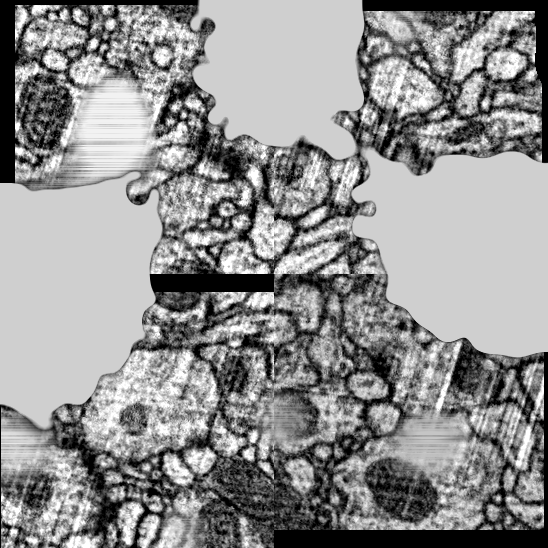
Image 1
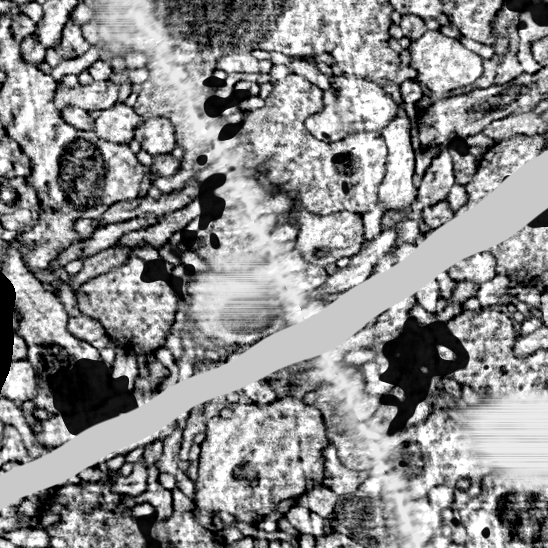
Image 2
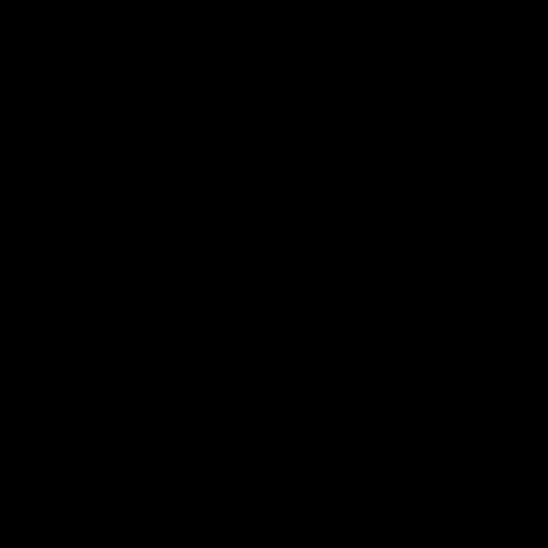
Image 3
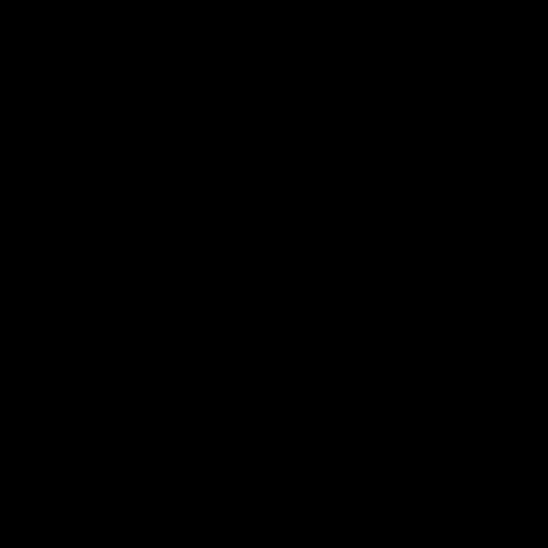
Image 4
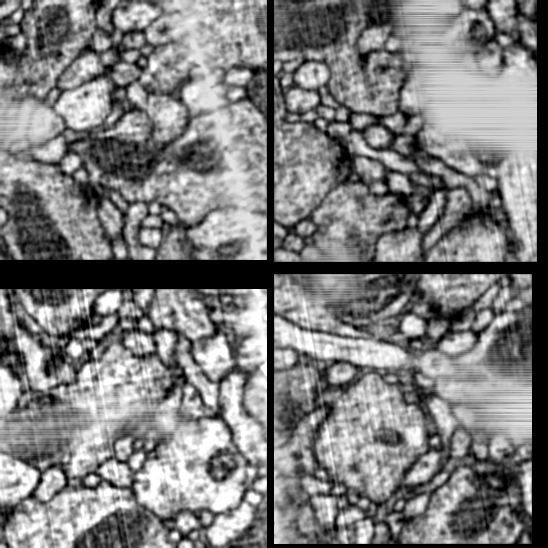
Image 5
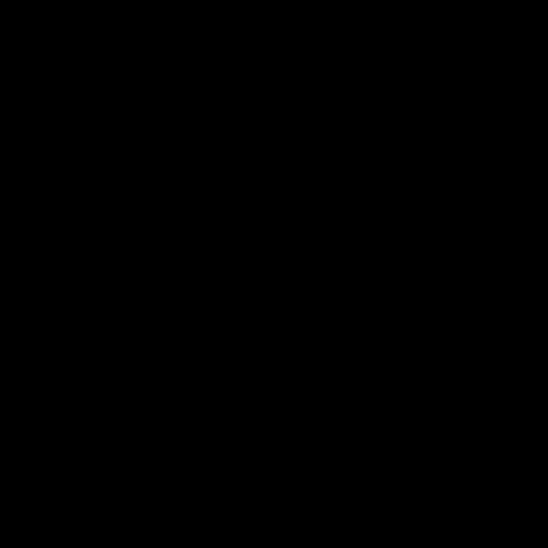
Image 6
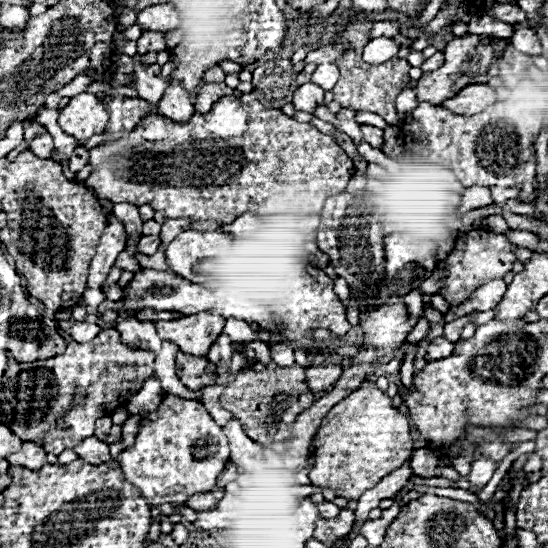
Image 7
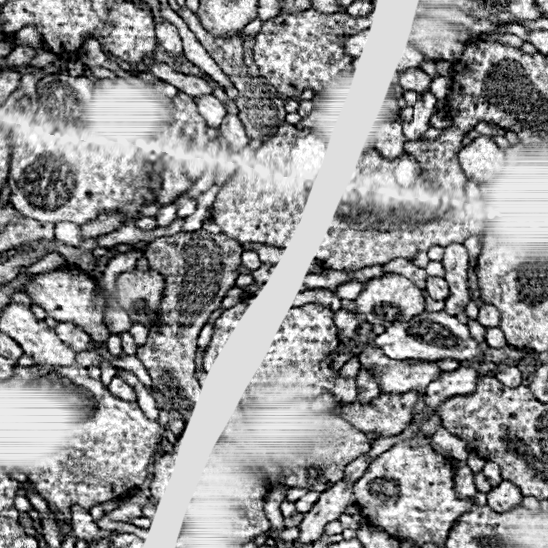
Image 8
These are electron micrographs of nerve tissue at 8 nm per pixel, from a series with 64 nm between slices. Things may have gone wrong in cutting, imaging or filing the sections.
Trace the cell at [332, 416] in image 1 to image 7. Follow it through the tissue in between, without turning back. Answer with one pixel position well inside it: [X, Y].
[178, 452]

